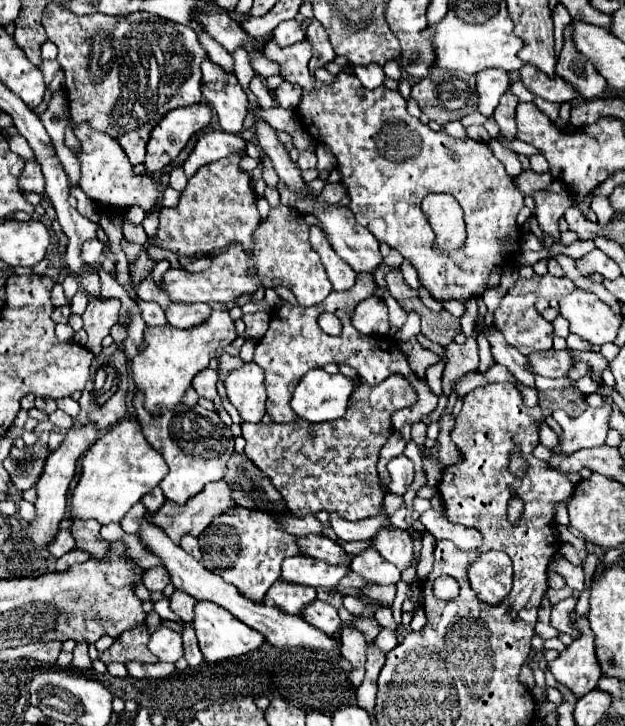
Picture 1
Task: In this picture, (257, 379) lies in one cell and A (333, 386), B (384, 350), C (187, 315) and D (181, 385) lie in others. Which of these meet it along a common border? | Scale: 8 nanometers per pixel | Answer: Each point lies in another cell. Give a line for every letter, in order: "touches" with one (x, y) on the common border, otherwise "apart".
A: apart
B: touches (264, 384)
C: apart
D: apart

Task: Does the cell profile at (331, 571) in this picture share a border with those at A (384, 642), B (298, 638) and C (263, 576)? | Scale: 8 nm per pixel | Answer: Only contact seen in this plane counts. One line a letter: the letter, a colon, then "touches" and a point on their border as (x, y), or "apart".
A: apart
B: apart
C: touches (284, 559)

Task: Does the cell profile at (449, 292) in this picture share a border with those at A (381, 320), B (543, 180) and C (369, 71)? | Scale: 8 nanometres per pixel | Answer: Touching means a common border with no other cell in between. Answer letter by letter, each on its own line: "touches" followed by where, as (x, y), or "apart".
A: apart
B: touches (518, 189)
C: touches (366, 87)

